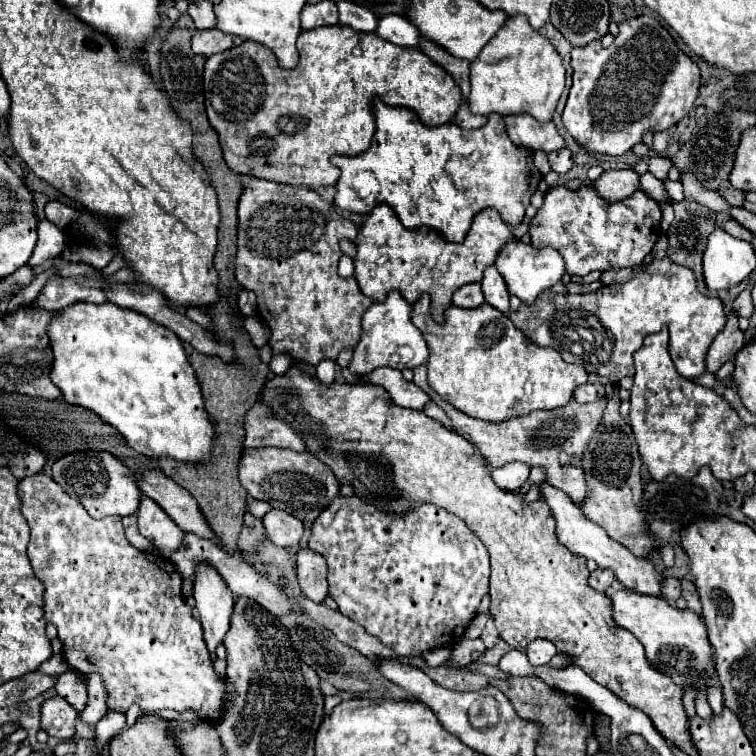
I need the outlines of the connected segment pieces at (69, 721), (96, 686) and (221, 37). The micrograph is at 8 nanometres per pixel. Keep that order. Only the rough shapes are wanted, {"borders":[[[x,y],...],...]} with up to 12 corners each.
{"borders":[[[64,697],[42,703],[42,729],[60,741],[76,731],[78,713]],[[90,677],[80,721],[96,725],[108,713],[102,679]],[[220,29],[198,31],[192,37],[192,51],[214,55],[240,45]]]}

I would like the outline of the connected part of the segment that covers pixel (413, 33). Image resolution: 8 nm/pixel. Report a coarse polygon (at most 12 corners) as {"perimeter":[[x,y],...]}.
{"perimeter":[[384,15],[376,33],[400,47],[418,45],[418,29],[408,19]]}

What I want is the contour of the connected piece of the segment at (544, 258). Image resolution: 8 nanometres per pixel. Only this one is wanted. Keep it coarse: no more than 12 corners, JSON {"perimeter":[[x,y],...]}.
{"perimeter":[[506,245],[494,265],[522,303],[560,283],[564,257],[550,247]]}

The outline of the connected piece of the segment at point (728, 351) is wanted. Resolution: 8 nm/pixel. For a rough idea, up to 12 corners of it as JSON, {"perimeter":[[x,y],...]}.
{"perimeter":[[730,313],[706,355],[706,369],[716,373],[744,347],[738,313]]}

